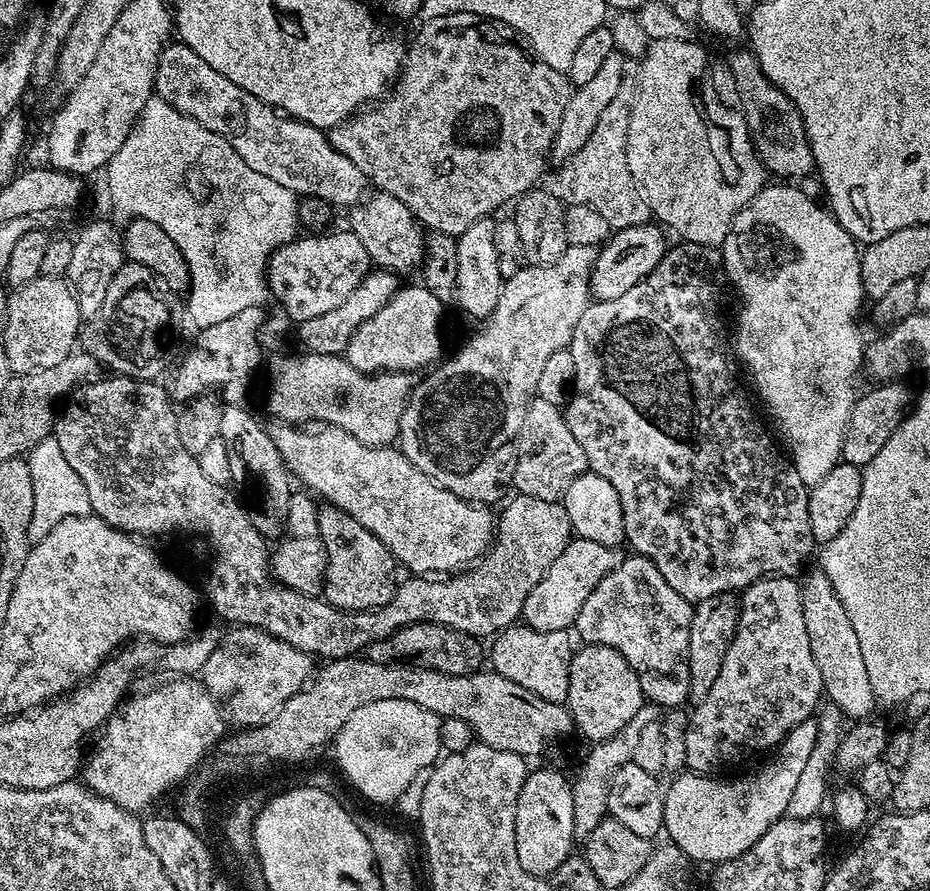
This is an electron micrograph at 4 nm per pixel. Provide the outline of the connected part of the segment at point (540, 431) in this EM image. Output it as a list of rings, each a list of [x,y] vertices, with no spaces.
[[[544,406],[537,409],[537,412],[535,409],[531,413],[530,419],[524,425],[522,443],[516,453],[516,473],[512,475],[512,484],[520,491],[517,493],[521,497],[554,504],[579,476],[585,475],[588,463],[586,454],[582,454],[582,446],[578,446],[567,424],[548,424],[549,409]]]

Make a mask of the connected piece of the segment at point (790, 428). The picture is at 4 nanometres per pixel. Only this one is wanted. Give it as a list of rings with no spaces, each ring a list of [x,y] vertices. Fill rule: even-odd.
[[[788,196],[785,198],[784,205],[782,205],[781,208],[772,208],[768,213],[765,214],[765,216],[760,216],[757,218],[757,220],[741,219],[739,223],[735,225],[734,230],[728,233],[728,236],[725,238],[722,245],[722,251],[724,251],[724,268],[726,271],[728,271],[728,280],[733,284],[734,287],[736,287],[736,292],[738,295],[740,295],[740,317],[738,317],[736,320],[736,328],[734,324],[735,355],[738,357],[739,363],[743,365],[743,367],[744,364],[746,367],[748,367],[748,372],[750,375],[752,375],[752,384],[754,387],[756,387],[756,392],[758,395],[760,395],[760,400],[762,403],[764,403],[765,410],[768,411],[774,419],[776,419],[776,424],[778,427],[780,427],[781,437],[779,436],[779,439],[782,441],[782,444],[782,439],[784,439],[785,445],[783,444],[783,447],[786,449],[786,452],[786,447],[788,447],[788,452],[790,455],[792,455],[792,460],[790,460],[791,468],[796,471],[798,478],[802,478],[802,482],[810,490],[823,483],[823,481],[827,479],[828,475],[830,475],[830,473],[834,470],[836,464],[841,463],[844,454],[844,435],[848,430],[848,423],[850,422],[850,416],[852,414],[852,405],[855,404],[856,397],[858,395],[858,389],[856,389],[856,375],[858,375],[859,372],[862,372],[862,365],[864,363],[864,349],[866,347],[866,340],[863,340],[863,338],[860,337],[859,324],[860,307],[862,307],[863,304],[866,304],[862,274],[860,273],[861,253],[859,251],[856,252],[856,248],[858,249],[857,241],[852,236],[846,234],[846,230],[842,225],[836,223],[836,217],[829,214],[827,211],[825,211],[825,209],[824,212],[812,200],[803,200],[803,198],[800,196]]]

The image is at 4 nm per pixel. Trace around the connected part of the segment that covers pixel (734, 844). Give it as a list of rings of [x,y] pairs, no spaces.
[[[810,719],[802,722],[798,726],[794,726],[794,730],[790,730],[788,737],[775,749],[774,755],[776,757],[761,772],[756,772],[753,776],[744,776],[741,780],[720,780],[724,778],[717,778],[712,774],[697,774],[689,771],[677,775],[673,779],[677,780],[669,788],[667,785],[666,791],[664,792],[664,832],[666,833],[667,839],[671,843],[676,844],[678,849],[682,850],[688,856],[688,859],[696,864],[697,862],[700,864],[709,864],[709,866],[725,864],[728,860],[738,858],[743,852],[748,852],[750,846],[754,846],[754,842],[758,842],[758,838],[762,838],[762,834],[766,834],[766,830],[770,830],[770,826],[774,822],[785,819],[788,807],[790,806],[790,797],[794,795],[794,786],[798,786],[798,778],[802,774],[802,769],[805,768],[806,761],[810,759],[810,754],[813,753],[815,738],[818,736],[818,728],[819,726],[815,719]]]

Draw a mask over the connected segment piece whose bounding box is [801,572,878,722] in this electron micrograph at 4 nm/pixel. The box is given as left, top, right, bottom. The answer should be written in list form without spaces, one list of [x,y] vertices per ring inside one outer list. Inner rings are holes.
[[[816,572],[806,582],[803,581],[801,596],[806,634],[809,635],[810,650],[814,653],[814,660],[822,675],[825,697],[839,709],[845,719],[854,722],[869,719],[875,713],[873,710],[878,704],[878,697],[870,685],[870,678],[867,677],[858,634],[854,631],[854,624],[838,598],[833,583],[822,572]]]

